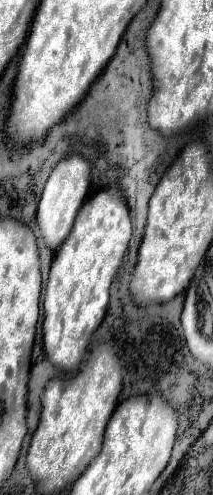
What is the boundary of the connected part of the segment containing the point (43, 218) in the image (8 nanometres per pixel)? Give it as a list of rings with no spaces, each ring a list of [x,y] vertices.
[[[71,154],[53,168],[37,208],[37,224],[41,228],[45,244],[51,250],[57,250],[63,244],[63,240],[69,236],[75,216],[87,196],[87,190],[89,190],[89,162],[81,154]]]

